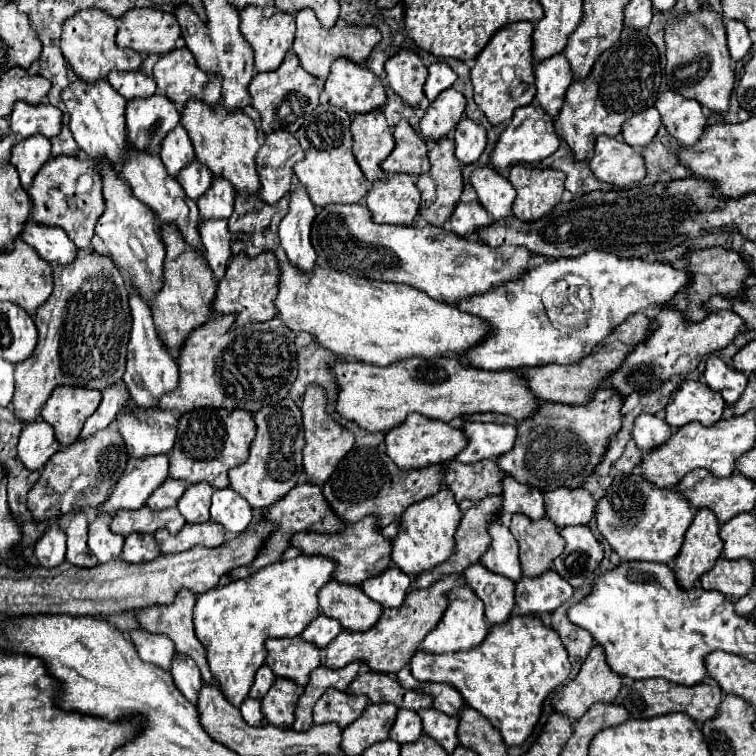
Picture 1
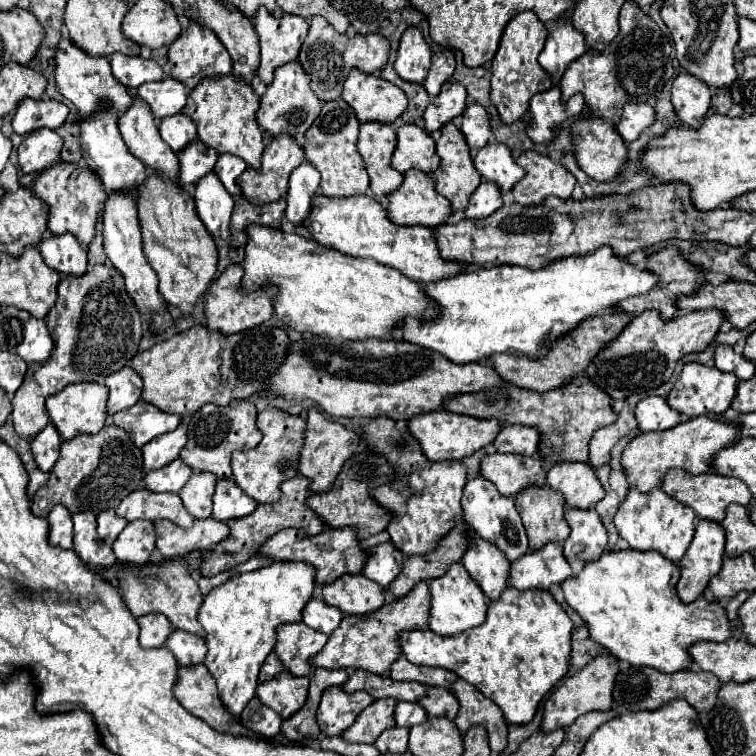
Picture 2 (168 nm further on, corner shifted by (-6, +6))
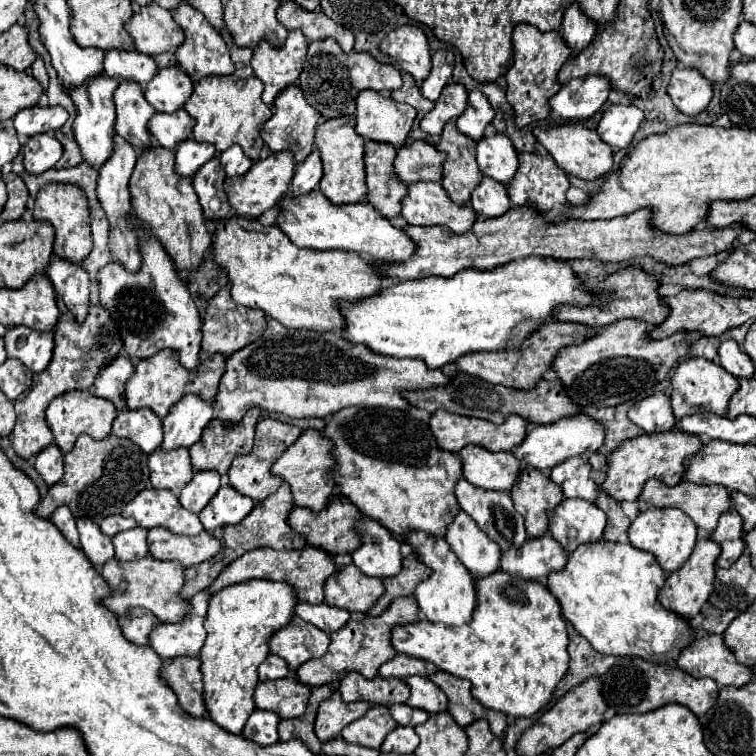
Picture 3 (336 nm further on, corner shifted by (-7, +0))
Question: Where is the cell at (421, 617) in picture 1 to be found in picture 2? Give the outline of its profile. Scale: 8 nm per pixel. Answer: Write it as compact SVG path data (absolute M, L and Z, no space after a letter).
M418 583L406 597L396 599L394 603L386 603L380 609L368 615L346 615L342 625L330 635L328 643L316 657L310 659L314 667L322 669L364 669L370 673L386 675L390 665L400 657L398 635L406 629L424 629L428 625L430 613L430 593L426 583Z

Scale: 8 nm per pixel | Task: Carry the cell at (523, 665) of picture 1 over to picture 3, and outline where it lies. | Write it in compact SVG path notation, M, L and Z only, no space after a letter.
M503 571L477 581L477 607L473 611L471 623L463 627L443 627L429 621L407 623L393 629L391 641L399 653L435 663L441 671L469 679L473 683L471 693L475 699L479 699L485 707L501 711L513 719L537 715L551 701L557 683L569 669L569 637L557 599L545 585L525 583L521 579L513 579L511 575L505 575Z

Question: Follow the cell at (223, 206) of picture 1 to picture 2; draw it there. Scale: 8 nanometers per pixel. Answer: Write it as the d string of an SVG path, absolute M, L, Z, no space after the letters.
M222 153L222 155L218 157L218 161L216 161L216 169L214 169L214 171L218 173L220 181L224 183L224 187L226 187L232 195L240 195L240 187L238 187L236 179L244 173L246 167L248 167L248 165L246 165L240 157L230 155L230 153Z

